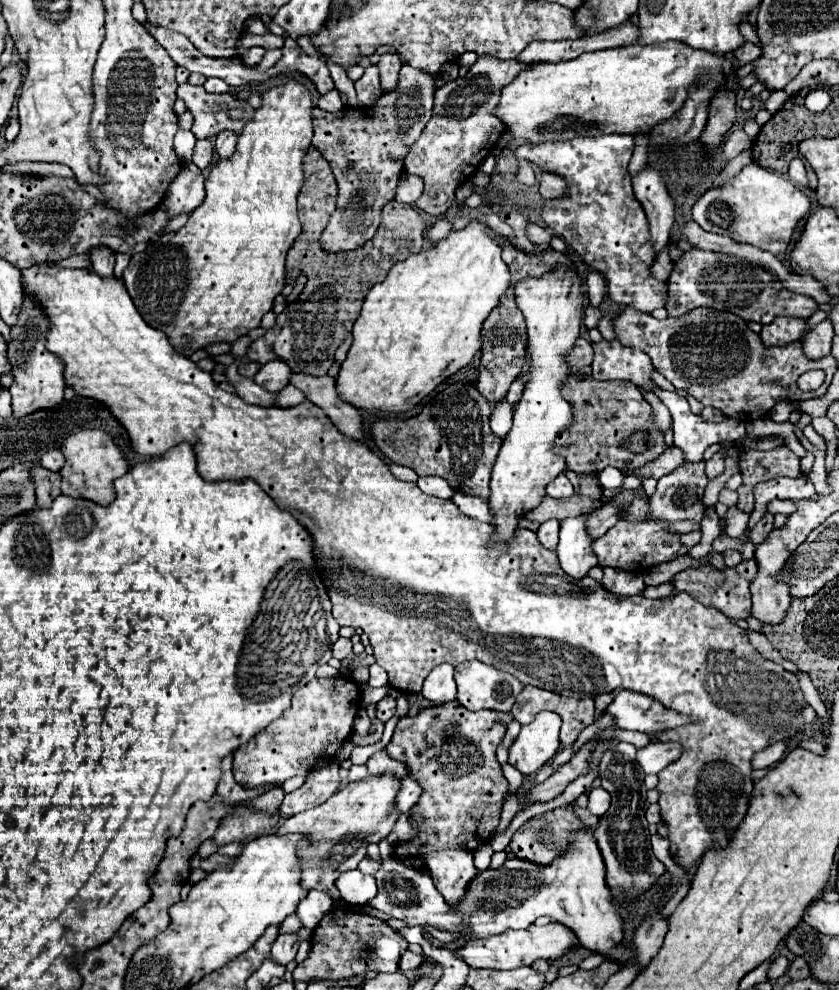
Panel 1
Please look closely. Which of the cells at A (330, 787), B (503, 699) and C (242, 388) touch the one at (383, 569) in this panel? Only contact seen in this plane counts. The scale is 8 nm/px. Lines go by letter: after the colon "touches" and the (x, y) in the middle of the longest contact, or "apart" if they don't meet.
A: apart
B: touches (493, 667)
C: touches (252, 403)

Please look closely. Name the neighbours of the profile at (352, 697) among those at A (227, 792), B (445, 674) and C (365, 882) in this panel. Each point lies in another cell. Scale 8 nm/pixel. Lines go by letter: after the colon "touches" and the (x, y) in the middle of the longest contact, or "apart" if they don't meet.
A: touches (237, 782)
B: apart
C: apart

